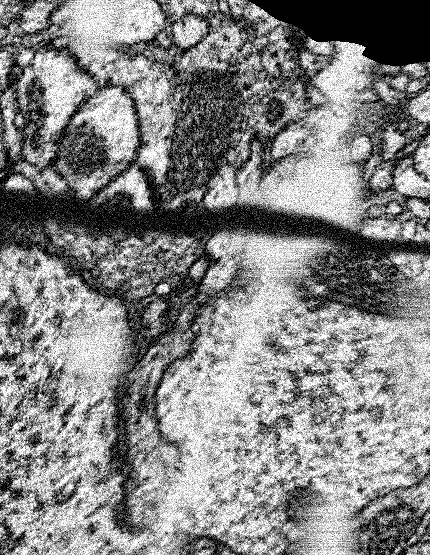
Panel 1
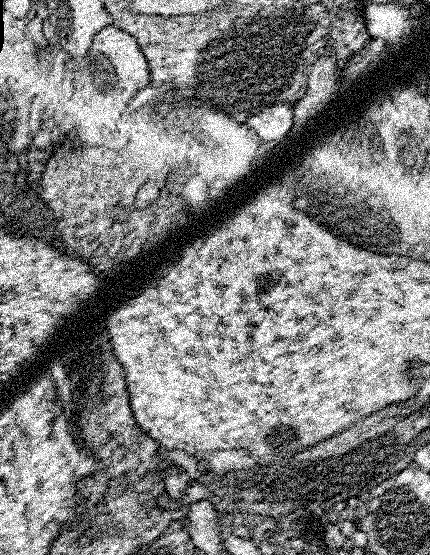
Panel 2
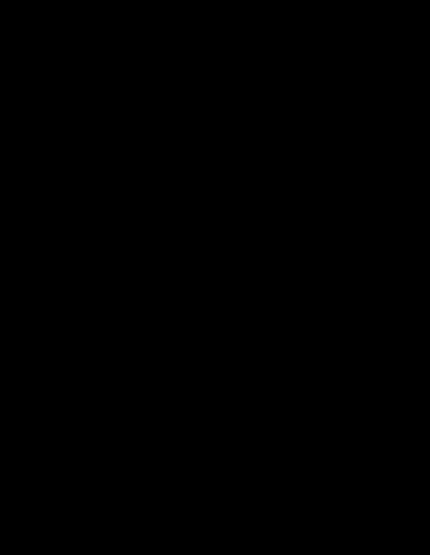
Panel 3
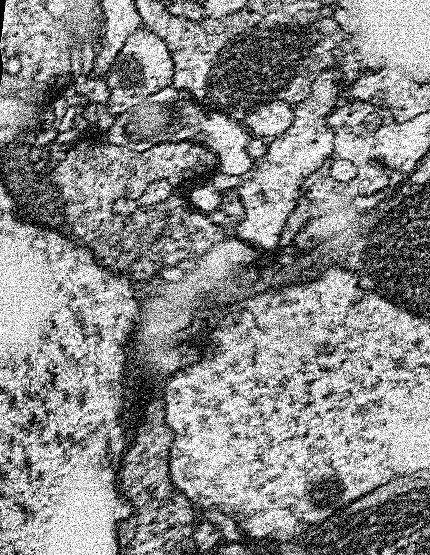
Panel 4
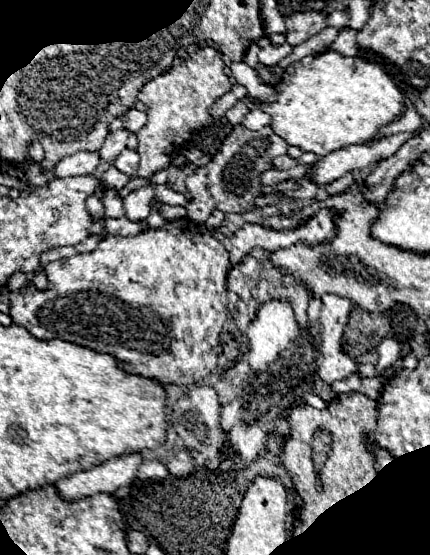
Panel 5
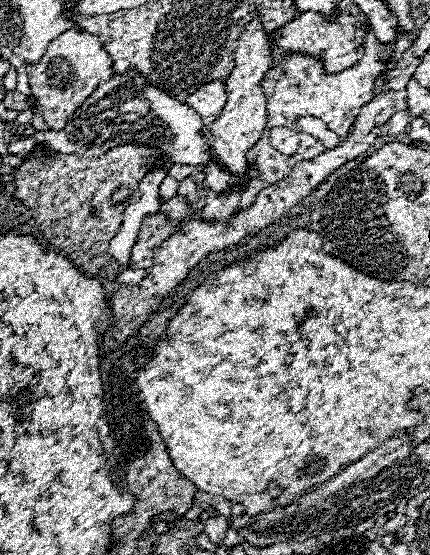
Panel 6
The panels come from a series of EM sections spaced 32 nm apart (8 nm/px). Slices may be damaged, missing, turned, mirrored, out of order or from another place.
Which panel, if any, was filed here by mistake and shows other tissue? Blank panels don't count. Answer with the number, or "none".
5

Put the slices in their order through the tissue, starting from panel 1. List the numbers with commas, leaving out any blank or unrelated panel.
1, 4, 2, 6

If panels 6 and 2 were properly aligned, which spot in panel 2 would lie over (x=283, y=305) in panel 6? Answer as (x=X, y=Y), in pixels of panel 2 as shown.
(x=244, y=263)

